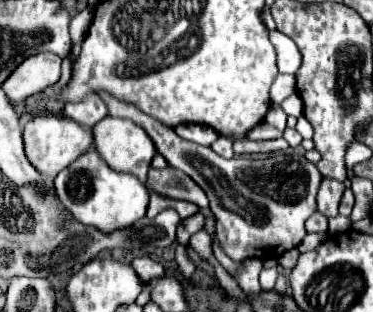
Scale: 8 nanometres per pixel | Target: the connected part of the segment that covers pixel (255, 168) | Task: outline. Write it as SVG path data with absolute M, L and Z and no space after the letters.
M100 91L98 95L106 101L112 117L118 115L144 127L168 165L188 173L206 191L210 209L216 217L216 233L220 245L232 261L250 257L280 257L284 251L300 245L306 235L304 221L316 211L316 193L322 183L322 175L318 173L314 163L306 161L300 155L274 155L262 161L242 157L224 159L210 147L202 147L178 137L172 127L150 119L150 115L138 111L138 107L130 107L130 103L122 103L120 99L114 99L114 95L106 95L106 91Z

